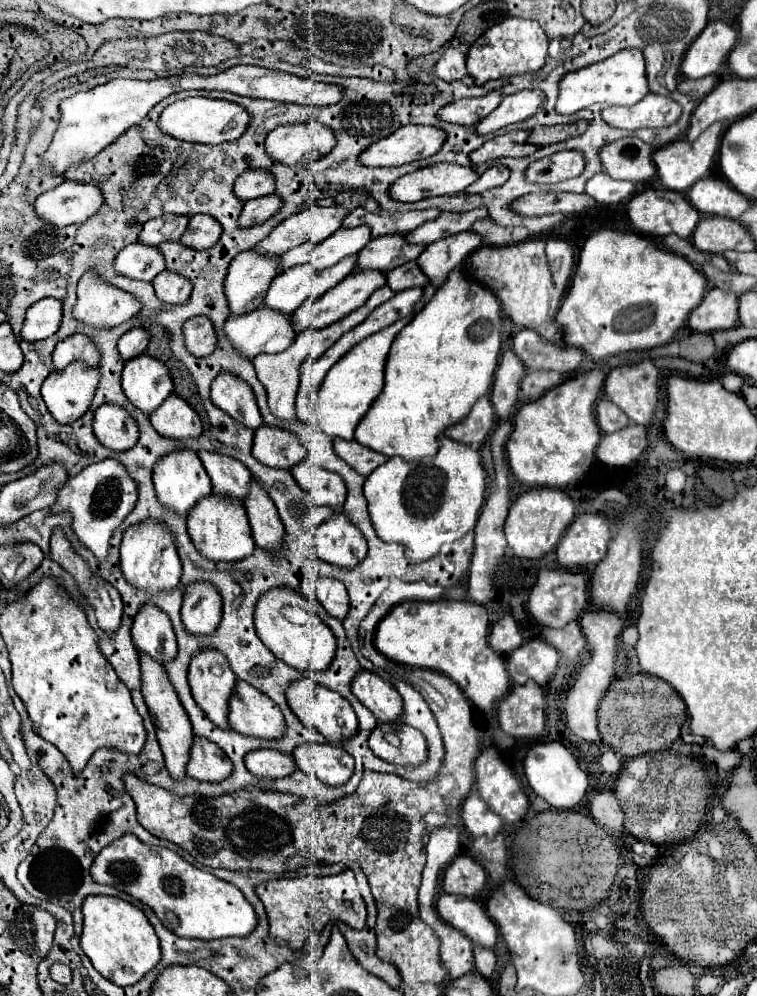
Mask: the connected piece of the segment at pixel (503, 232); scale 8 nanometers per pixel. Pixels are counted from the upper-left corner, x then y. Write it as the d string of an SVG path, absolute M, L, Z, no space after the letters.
M488 218L472 224L470 230L482 236L484 246L498 246L498 248L500 246L514 246L514 244L520 244L528 238L526 228L500 228L498 224L492 224L492 220L488 220Z

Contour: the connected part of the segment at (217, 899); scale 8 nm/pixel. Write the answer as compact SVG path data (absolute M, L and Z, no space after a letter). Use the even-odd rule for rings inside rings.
M128 834L106 846L94 860L92 878L98 884L110 884L120 892L130 894L142 904L150 906L160 922L180 938L194 940L220 940L220 938L246 938L258 926L252 904L242 892L210 872L204 872L186 862L176 852L162 846L142 844L136 836ZM168 914L178 918L178 924L168 922Z

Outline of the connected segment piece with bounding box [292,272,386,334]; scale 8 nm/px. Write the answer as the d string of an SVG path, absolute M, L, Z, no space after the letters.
M352 272L344 282L340 282L336 288L330 288L324 296L320 296L320 300L306 300L302 308L298 308L292 314L292 328L296 334L310 330L310 328L326 328L342 320L356 308L360 308L368 300L368 296L382 286L386 286L386 276L382 272Z

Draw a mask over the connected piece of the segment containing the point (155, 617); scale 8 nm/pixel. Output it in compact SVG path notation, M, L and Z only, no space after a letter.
M146 604L132 626L132 642L138 652L148 654L152 660L160 664L168 664L178 654L176 636L172 624L164 612L160 612L154 604Z

